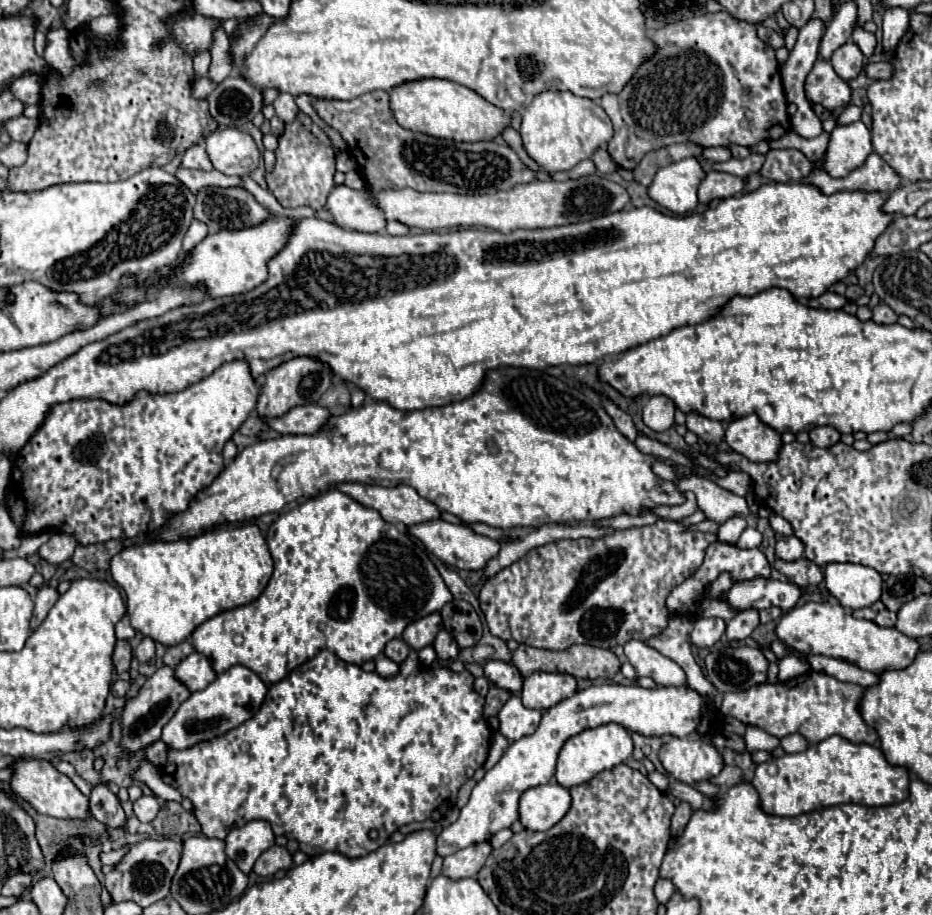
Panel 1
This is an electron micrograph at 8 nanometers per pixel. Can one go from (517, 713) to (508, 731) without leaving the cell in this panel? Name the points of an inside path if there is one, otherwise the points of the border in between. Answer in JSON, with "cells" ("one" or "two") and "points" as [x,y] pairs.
{"cells":"one","points":[[503,715]]}

